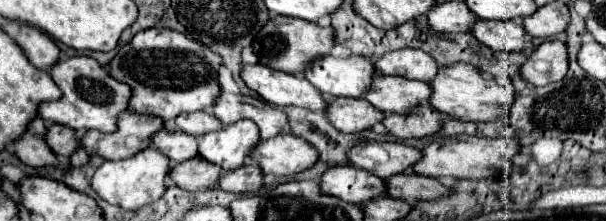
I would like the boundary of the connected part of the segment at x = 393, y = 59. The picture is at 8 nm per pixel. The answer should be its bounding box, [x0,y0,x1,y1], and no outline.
[374,49,438,83]

